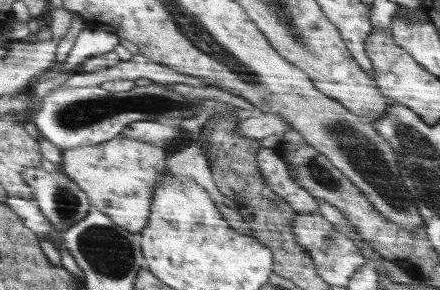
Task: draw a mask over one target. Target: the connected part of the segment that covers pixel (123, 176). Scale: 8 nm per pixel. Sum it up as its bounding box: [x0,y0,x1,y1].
[60,135,170,235]

